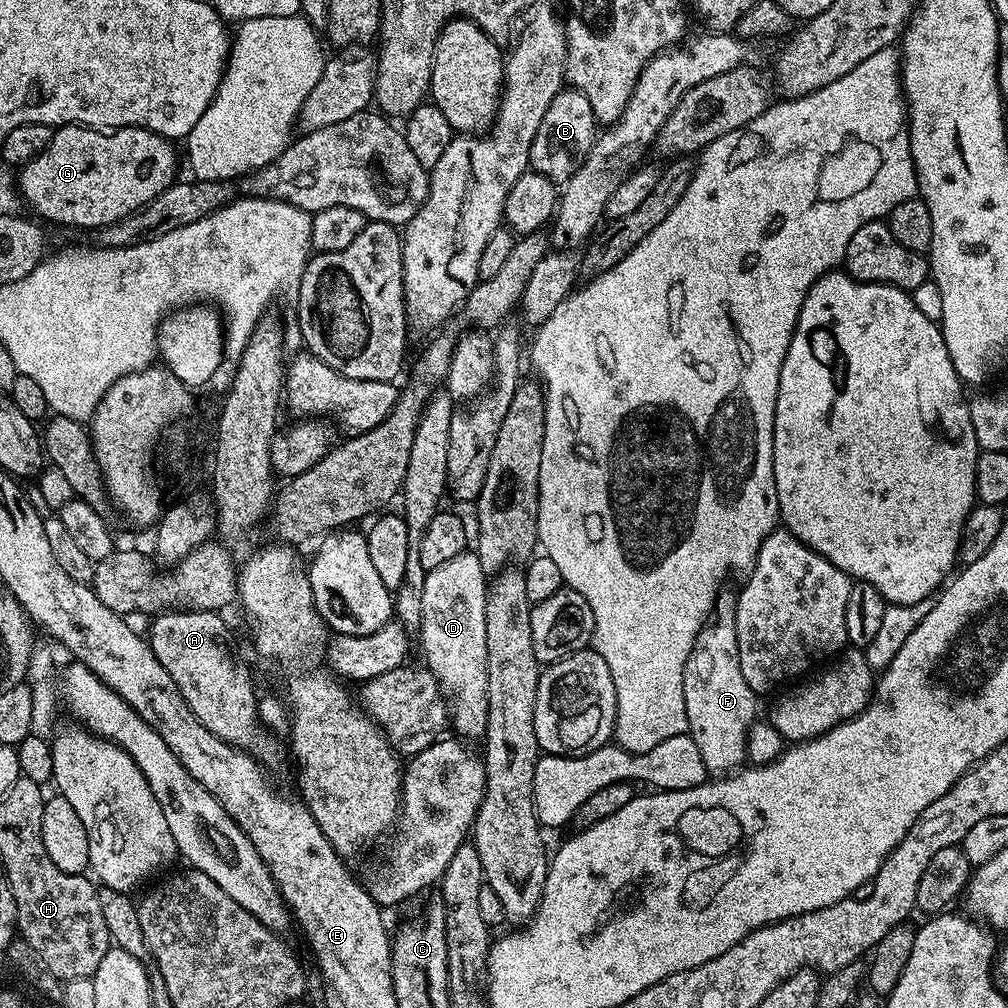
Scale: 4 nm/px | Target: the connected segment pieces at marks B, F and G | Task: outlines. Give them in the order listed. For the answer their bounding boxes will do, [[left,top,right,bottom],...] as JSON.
[[528,86,598,186],[682,591,757,774],[18,124,177,230]]

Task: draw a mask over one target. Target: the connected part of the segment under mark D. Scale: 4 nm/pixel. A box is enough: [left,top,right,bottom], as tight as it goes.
[418,550,489,738]

